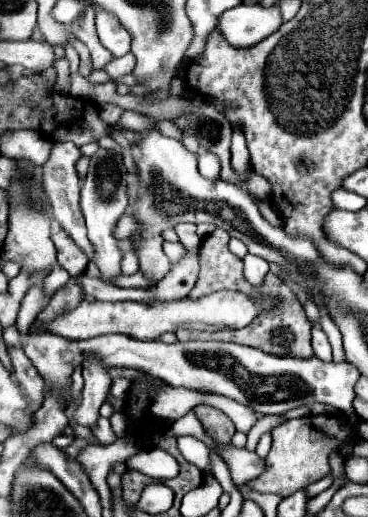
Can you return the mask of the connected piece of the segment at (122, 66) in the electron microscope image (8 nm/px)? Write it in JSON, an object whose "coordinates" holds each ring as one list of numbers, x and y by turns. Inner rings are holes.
{"coordinates":[[127,53,127,55,117,57,117,59,113,59,111,63,107,63,107,65,105,65,105,71,109,73,112,81,118,84,123,75,127,75,127,73,133,71,133,67,135,67,135,57,133,57,131,53]]}

